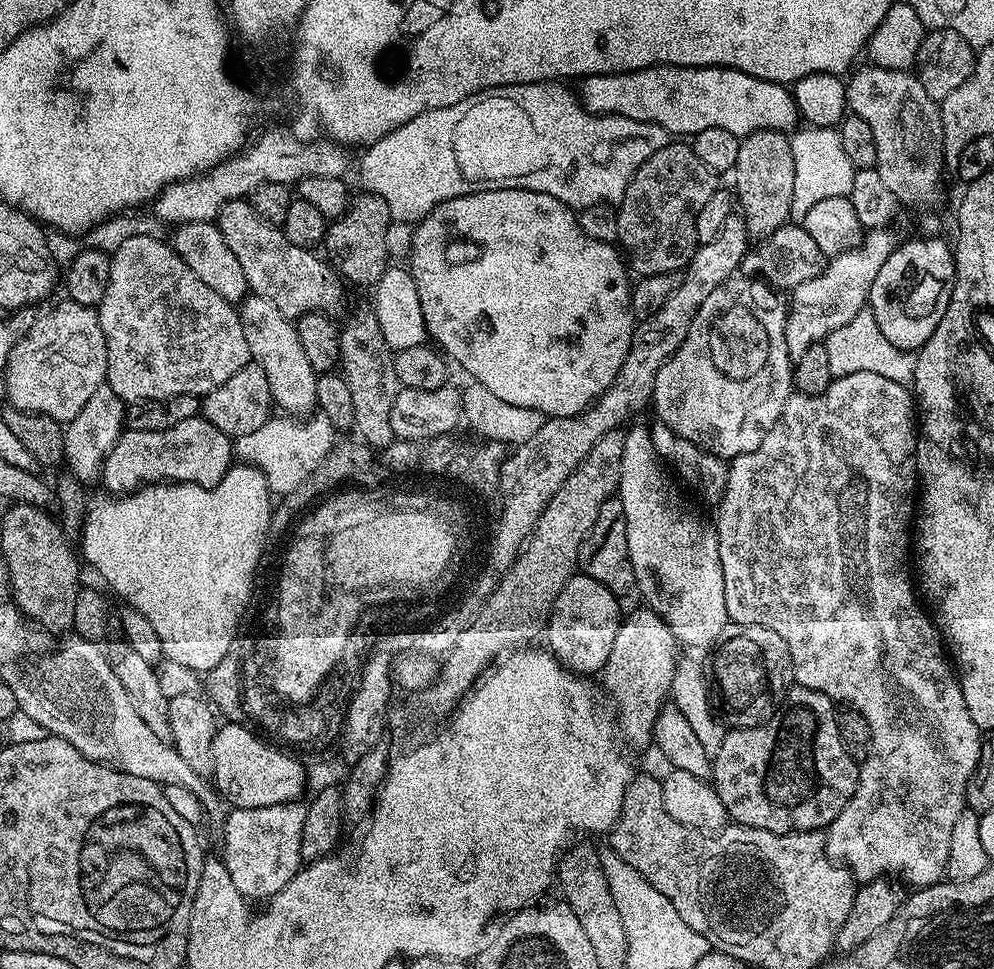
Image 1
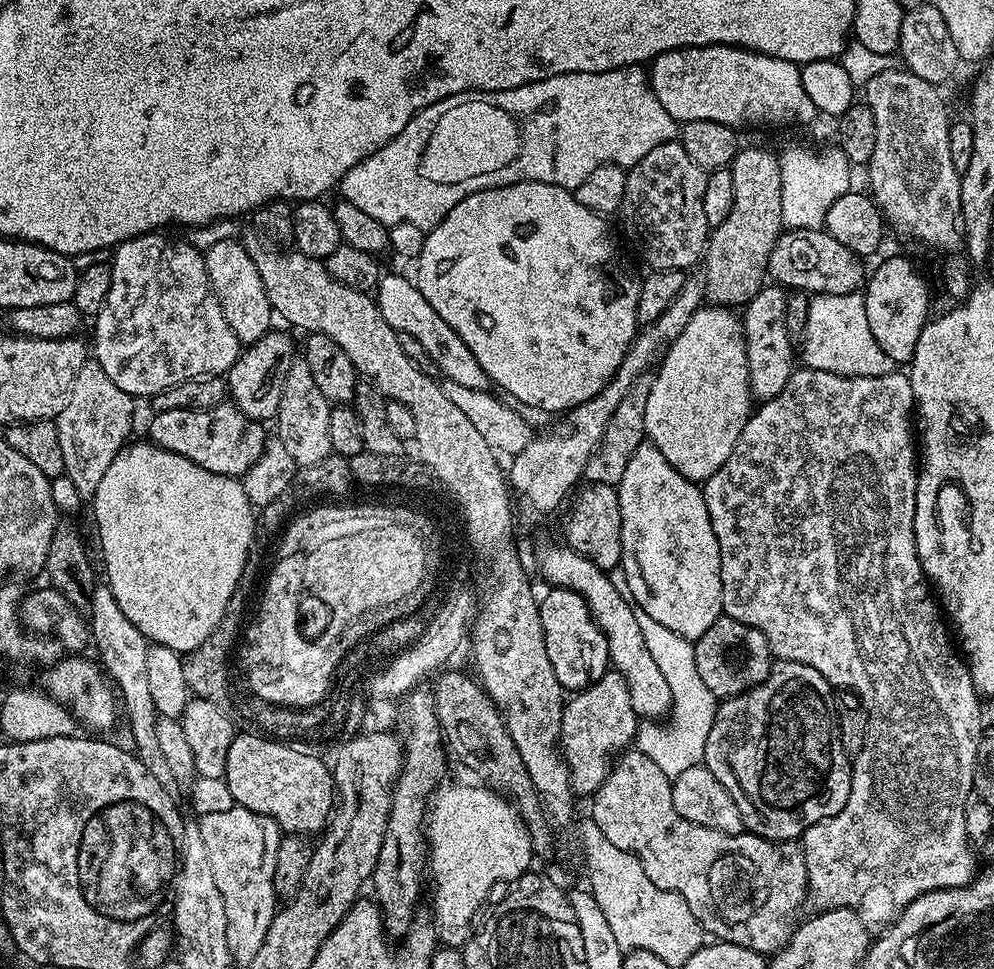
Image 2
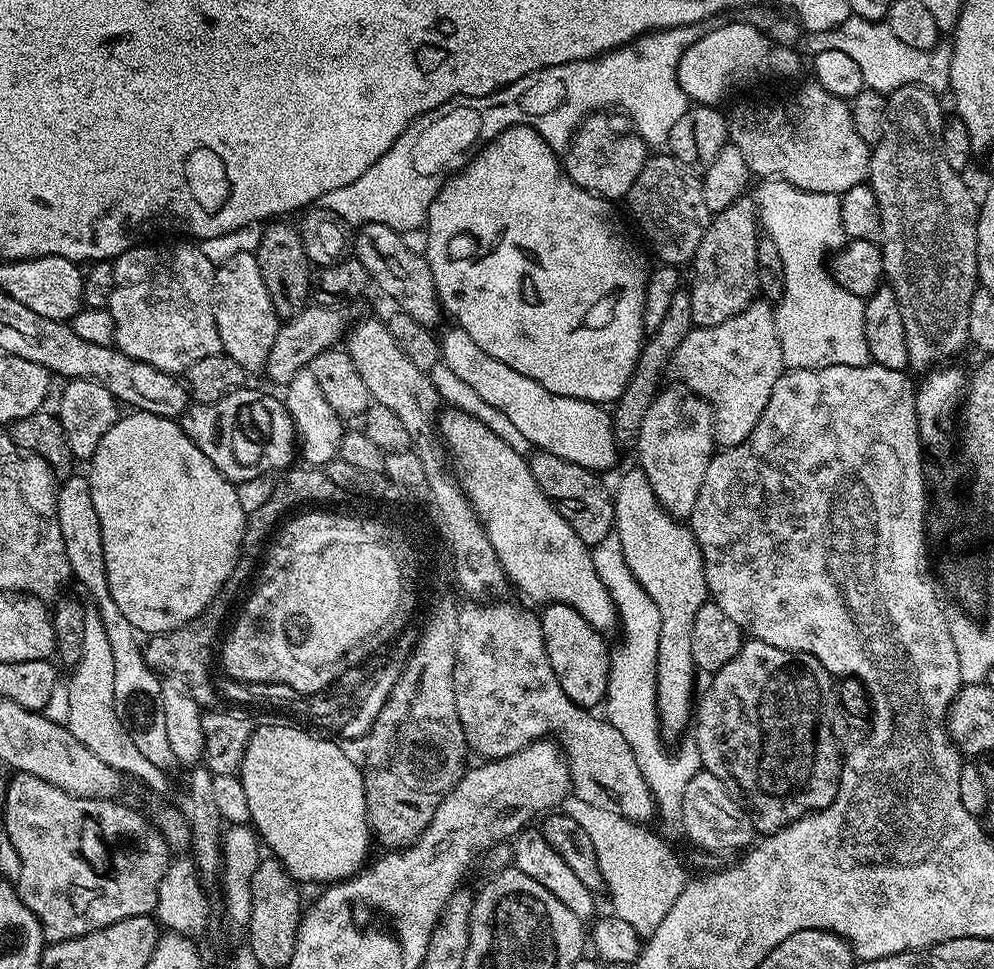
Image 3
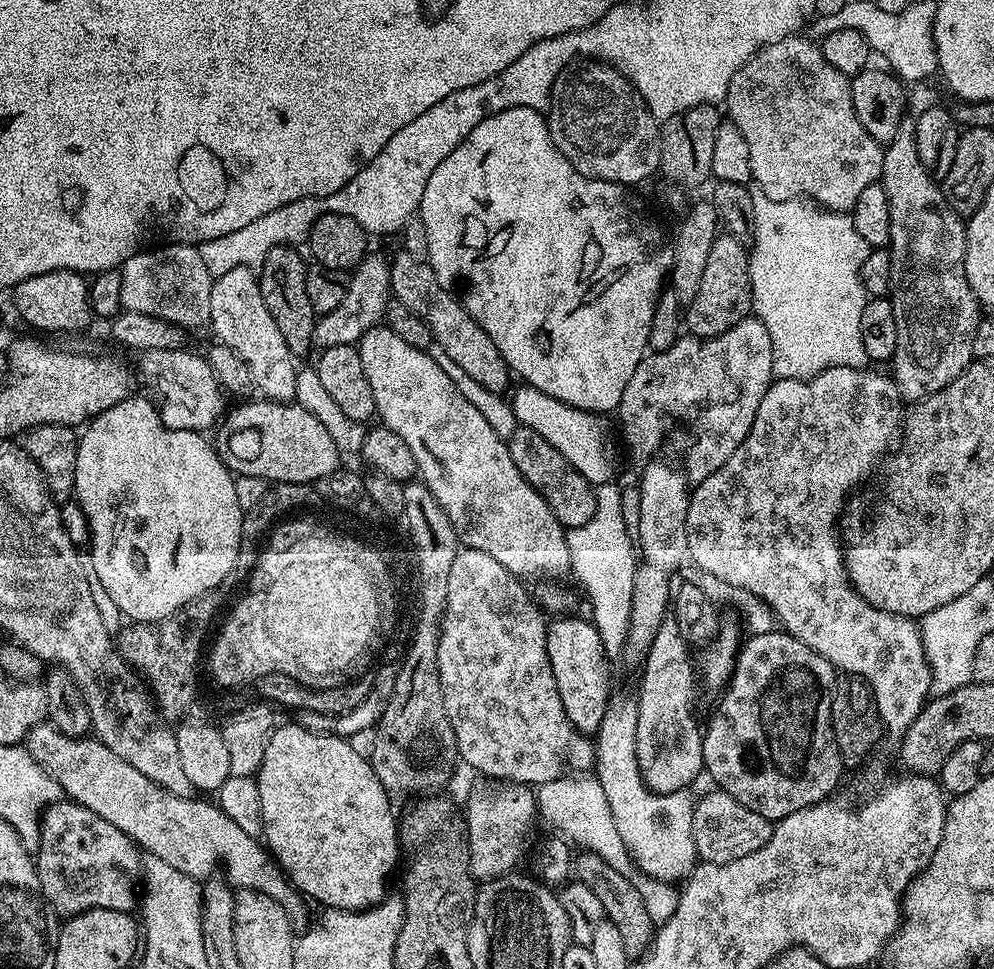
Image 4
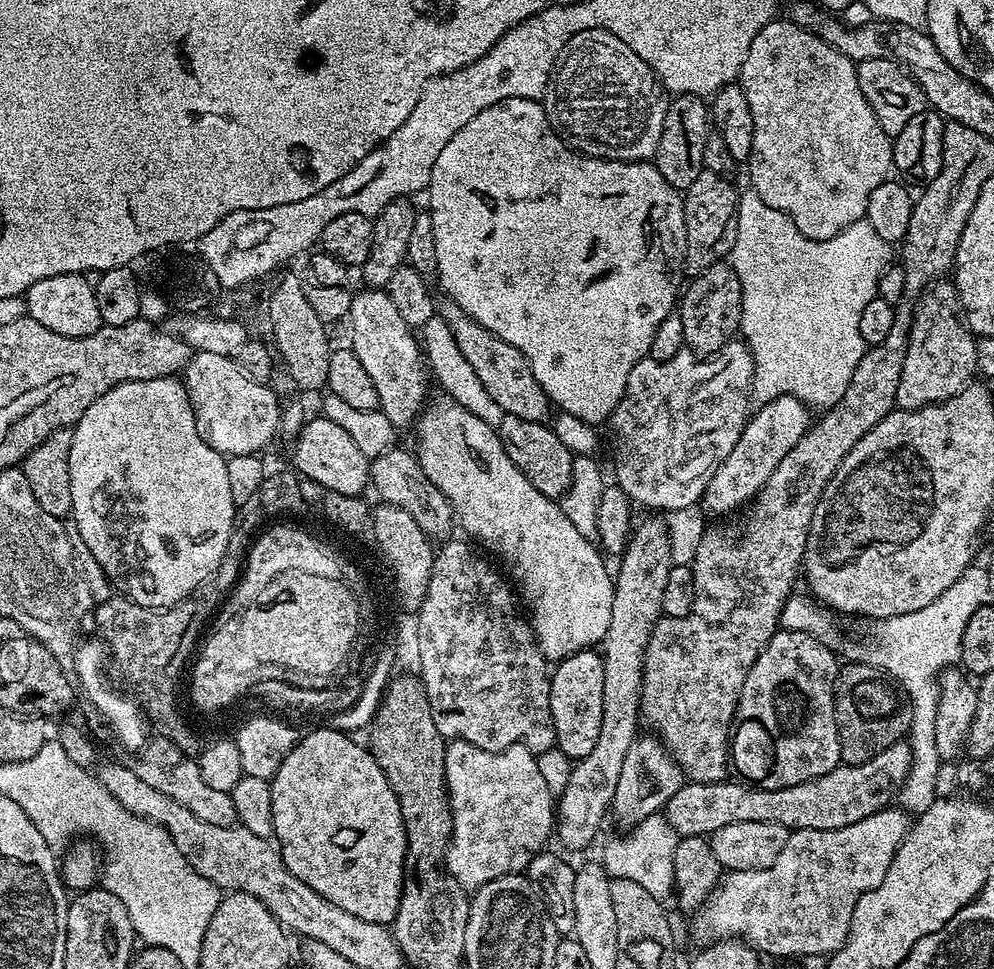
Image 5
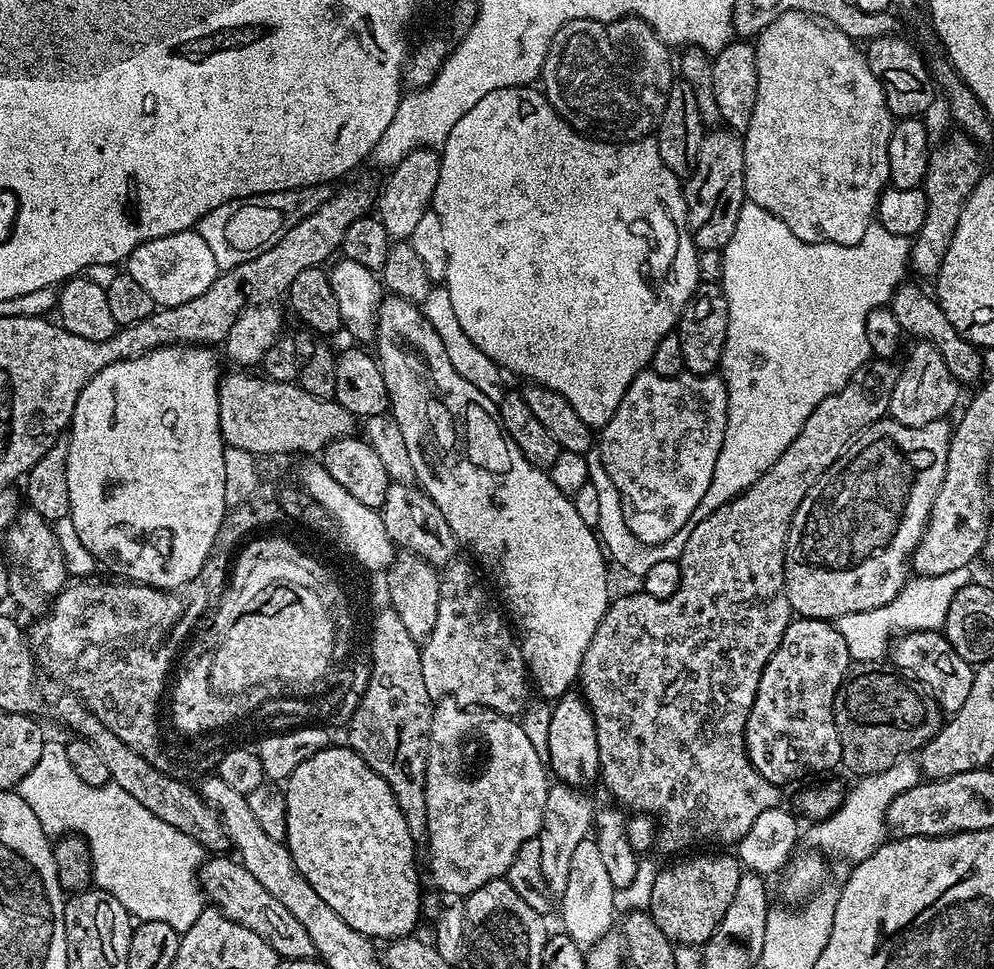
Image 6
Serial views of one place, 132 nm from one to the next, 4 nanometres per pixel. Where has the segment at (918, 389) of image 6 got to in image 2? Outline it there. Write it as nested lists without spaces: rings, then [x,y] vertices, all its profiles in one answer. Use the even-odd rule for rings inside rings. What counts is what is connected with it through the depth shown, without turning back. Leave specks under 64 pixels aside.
[[[893,66],[884,73],[874,75],[866,85],[868,109],[874,114],[878,138],[874,142],[874,154],[866,166],[870,195],[882,211],[889,225],[900,232],[929,244],[932,248],[956,250],[965,243],[962,216],[962,200],[959,198],[961,173],[950,162],[950,134],[948,108],[940,97],[941,89],[935,84],[918,78],[900,66]]]

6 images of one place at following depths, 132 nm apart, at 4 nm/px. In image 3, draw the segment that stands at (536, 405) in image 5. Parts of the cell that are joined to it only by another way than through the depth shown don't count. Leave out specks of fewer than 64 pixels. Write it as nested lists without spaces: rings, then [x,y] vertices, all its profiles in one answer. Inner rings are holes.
[[[378,222],[359,225],[354,236],[354,256],[366,266],[371,283],[375,287],[377,284],[396,303],[395,307],[408,314],[414,323],[435,326],[439,322],[442,309],[428,258],[412,253],[402,243],[399,232]]]

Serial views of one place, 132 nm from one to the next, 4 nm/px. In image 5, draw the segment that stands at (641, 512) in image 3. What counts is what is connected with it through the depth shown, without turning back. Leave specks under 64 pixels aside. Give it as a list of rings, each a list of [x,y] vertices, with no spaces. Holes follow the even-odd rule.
[[[637,735],[630,750],[626,750],[626,758],[622,762],[622,774],[618,774],[618,790],[614,790],[614,798],[610,805],[611,815],[613,817],[616,815],[617,822],[625,826],[637,824],[657,815],[686,783],[684,773],[664,747],[664,741],[655,735],[647,735]]]

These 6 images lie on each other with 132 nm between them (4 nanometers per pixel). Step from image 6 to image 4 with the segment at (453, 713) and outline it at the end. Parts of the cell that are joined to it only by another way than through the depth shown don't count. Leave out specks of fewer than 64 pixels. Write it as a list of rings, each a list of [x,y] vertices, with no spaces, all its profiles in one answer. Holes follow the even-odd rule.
[[[512,784],[511,786],[492,786],[476,792],[468,800],[468,816],[466,812],[466,835],[468,838],[468,853],[472,874],[477,881],[487,882],[498,876],[509,875],[512,868],[524,856],[524,843],[532,832],[532,823],[538,820],[536,794],[529,785]]]

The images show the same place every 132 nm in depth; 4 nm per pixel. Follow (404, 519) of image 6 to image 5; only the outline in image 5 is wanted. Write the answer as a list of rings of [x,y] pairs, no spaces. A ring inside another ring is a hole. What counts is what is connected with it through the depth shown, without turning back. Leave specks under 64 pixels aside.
[[[393,446],[388,452],[375,457],[370,464],[370,488],[380,495],[379,499],[383,503],[406,510],[406,514],[410,514],[410,518],[414,518],[414,522],[418,522],[418,526],[422,526],[424,533],[433,541],[440,542],[453,535],[452,504],[442,494],[442,490],[438,490],[438,486],[426,478],[419,460],[411,451],[403,452],[400,446]]]

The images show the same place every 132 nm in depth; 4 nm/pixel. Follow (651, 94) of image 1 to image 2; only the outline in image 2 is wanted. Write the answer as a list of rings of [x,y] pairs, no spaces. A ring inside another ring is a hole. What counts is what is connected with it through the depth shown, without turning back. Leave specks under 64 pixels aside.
[[[707,44],[663,52],[651,61],[650,83],[662,106],[666,106],[666,112],[678,122],[722,122],[731,128],[743,130],[747,124],[792,124],[795,120],[808,124],[818,116],[814,102],[806,94],[801,65],[761,52],[751,52],[749,48],[738,48],[734,44]]]

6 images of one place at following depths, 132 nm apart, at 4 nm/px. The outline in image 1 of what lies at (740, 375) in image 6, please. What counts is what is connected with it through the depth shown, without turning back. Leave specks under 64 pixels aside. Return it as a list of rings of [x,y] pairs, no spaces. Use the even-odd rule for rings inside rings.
[[[804,126],[791,133],[792,153],[794,154],[794,202],[792,216],[803,218],[814,206],[825,198],[848,196],[850,186],[854,186],[856,167],[842,151],[842,138],[835,127],[818,128]],[[867,306],[858,314],[854,314],[854,318],[846,322],[846,326],[838,326],[833,332],[828,333],[823,343],[833,377],[869,372],[882,374],[882,378],[890,378],[890,382],[898,382],[905,386],[912,383],[916,369],[915,355],[902,351],[898,346],[890,346],[890,342],[882,338],[882,330],[878,330],[878,322],[874,322],[874,314]]]

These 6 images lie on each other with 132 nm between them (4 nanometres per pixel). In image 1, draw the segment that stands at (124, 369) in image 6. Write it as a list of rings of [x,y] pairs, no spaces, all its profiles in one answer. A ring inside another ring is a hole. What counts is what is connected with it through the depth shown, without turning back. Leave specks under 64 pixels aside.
[[[243,462],[229,468],[228,473],[213,488],[203,488],[197,484],[178,484],[175,482],[149,482],[134,492],[117,495],[112,500],[104,500],[100,505],[89,507],[88,514],[84,518],[82,537],[84,536],[83,559],[92,563],[92,568],[124,599],[127,607],[138,610],[154,626],[158,638],[162,641],[162,653],[167,659],[172,660],[178,666],[186,666],[197,674],[206,674],[230,651],[238,640],[241,620],[248,603],[254,595],[252,583],[256,580],[256,567],[260,564],[260,555],[264,552],[264,543],[270,539],[268,527],[272,521],[274,497],[266,486],[266,478],[257,468],[252,468]]]

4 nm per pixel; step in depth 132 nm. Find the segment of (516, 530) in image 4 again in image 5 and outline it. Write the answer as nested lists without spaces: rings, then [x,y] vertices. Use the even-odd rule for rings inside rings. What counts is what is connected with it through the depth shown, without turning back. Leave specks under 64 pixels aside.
[[[369,287],[363,291],[353,295],[346,317],[346,325],[352,331],[350,347],[354,354],[358,354],[358,362],[362,362],[366,374],[370,374],[378,389],[380,411],[390,418],[397,430],[404,430],[407,424],[408,427],[415,425],[429,395],[430,372],[426,367],[426,357],[418,343],[417,333],[402,320],[402,314],[398,314],[394,302],[390,302],[387,291]]]

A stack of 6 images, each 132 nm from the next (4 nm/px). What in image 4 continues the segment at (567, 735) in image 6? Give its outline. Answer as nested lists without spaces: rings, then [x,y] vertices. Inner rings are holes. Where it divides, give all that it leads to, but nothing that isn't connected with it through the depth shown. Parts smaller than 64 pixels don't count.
[[[576,614],[553,620],[556,621],[548,624],[546,654],[550,658],[550,670],[554,670],[554,682],[558,686],[558,698],[562,698],[562,710],[566,710],[566,718],[574,722],[580,732],[599,733],[602,718],[613,695],[612,672],[608,669],[610,657],[604,648],[604,637],[598,634],[591,619],[579,620]]]

